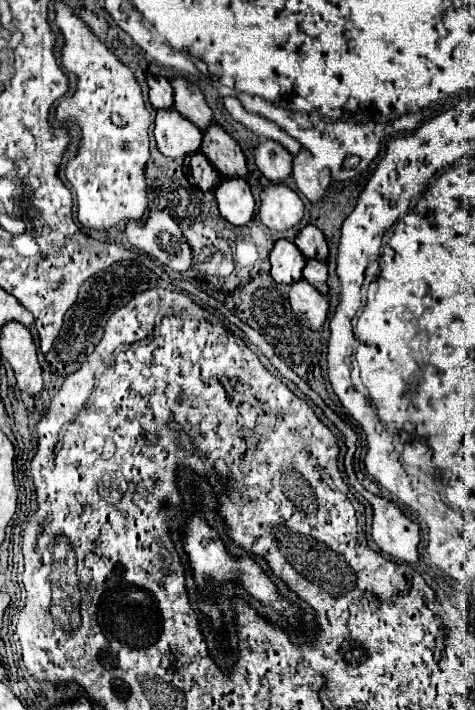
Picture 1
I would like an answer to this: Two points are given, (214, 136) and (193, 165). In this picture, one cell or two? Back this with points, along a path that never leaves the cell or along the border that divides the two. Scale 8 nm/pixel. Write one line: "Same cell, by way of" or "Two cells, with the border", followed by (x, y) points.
Two cells, with the border (201, 150), (206, 155), (206, 158), (211, 161), (213, 167), (219, 171), (222, 178)

